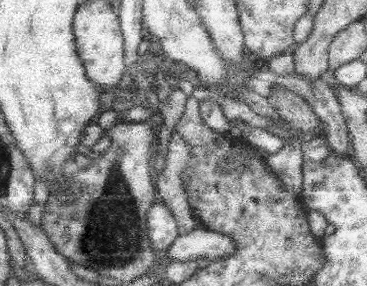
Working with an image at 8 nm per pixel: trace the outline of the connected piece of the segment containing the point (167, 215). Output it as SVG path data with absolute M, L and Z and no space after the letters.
M157 204L149 213L148 219L153 247L157 251L170 251L172 245L181 237L179 223L171 208L166 204Z

